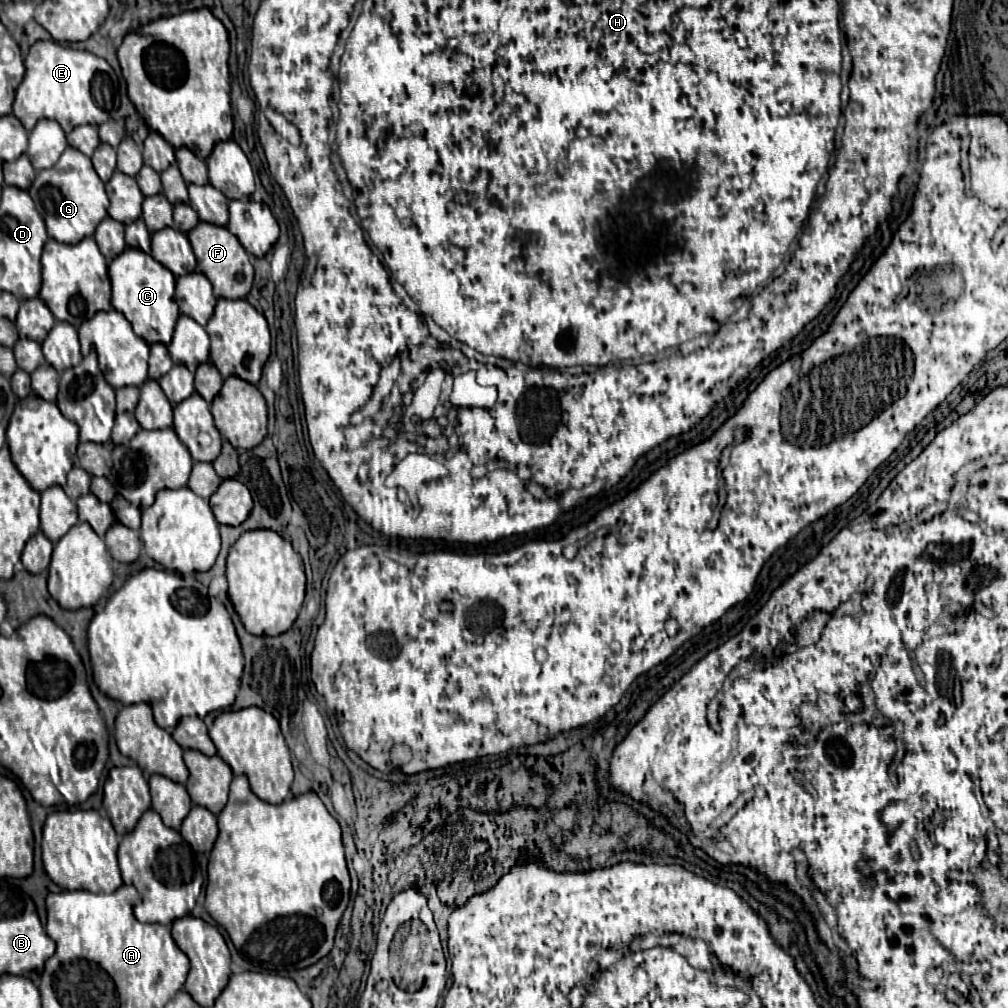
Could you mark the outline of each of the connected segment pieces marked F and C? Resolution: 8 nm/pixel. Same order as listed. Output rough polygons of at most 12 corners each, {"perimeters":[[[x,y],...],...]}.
{"perimeters":[[[227,227],[187,233],[213,293],[245,299],[253,264]],[[127,247],[109,265],[111,305],[133,331],[171,343],[175,275]]]}

